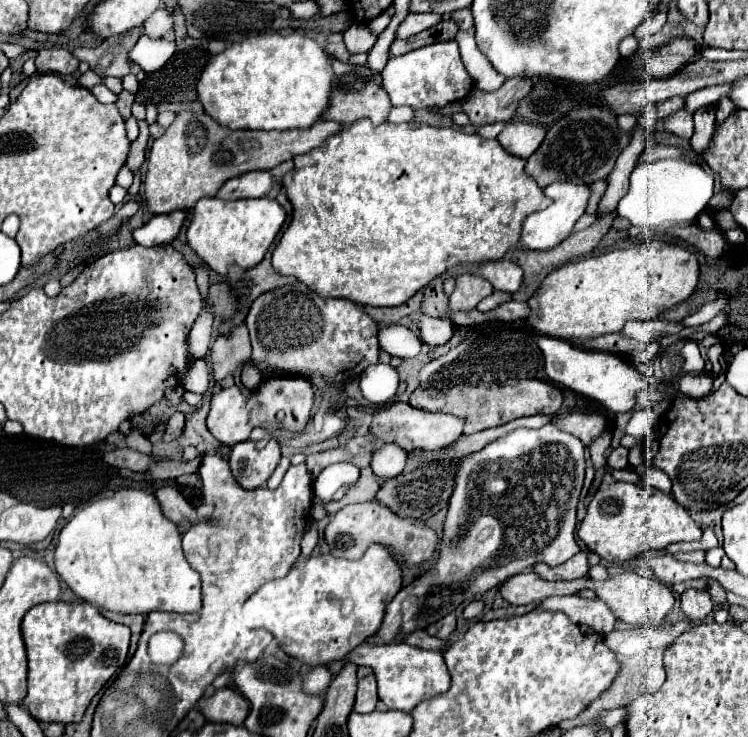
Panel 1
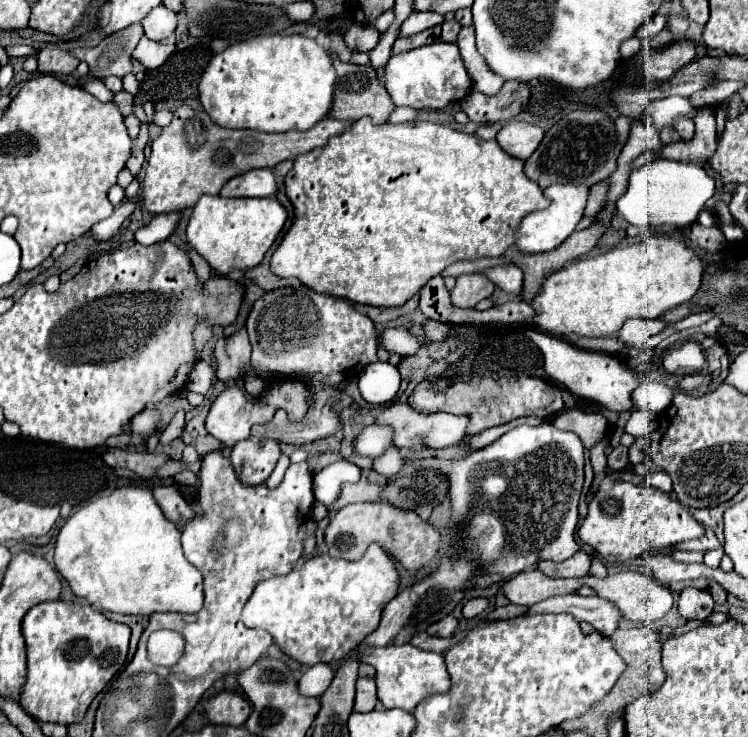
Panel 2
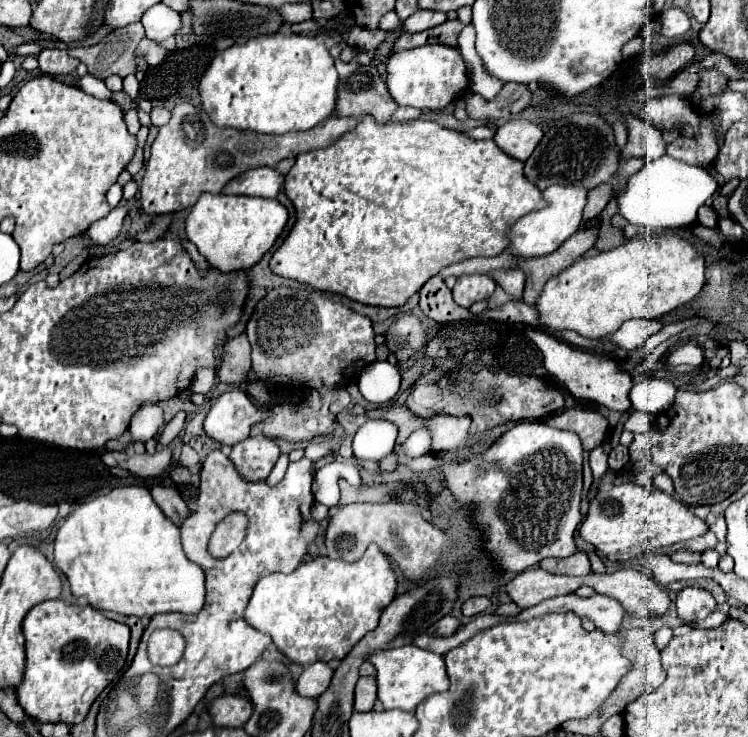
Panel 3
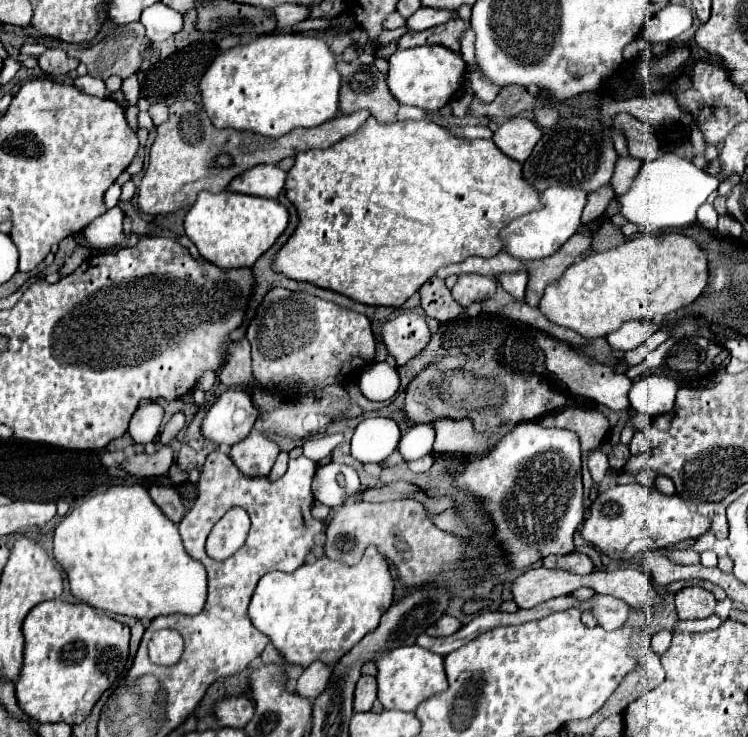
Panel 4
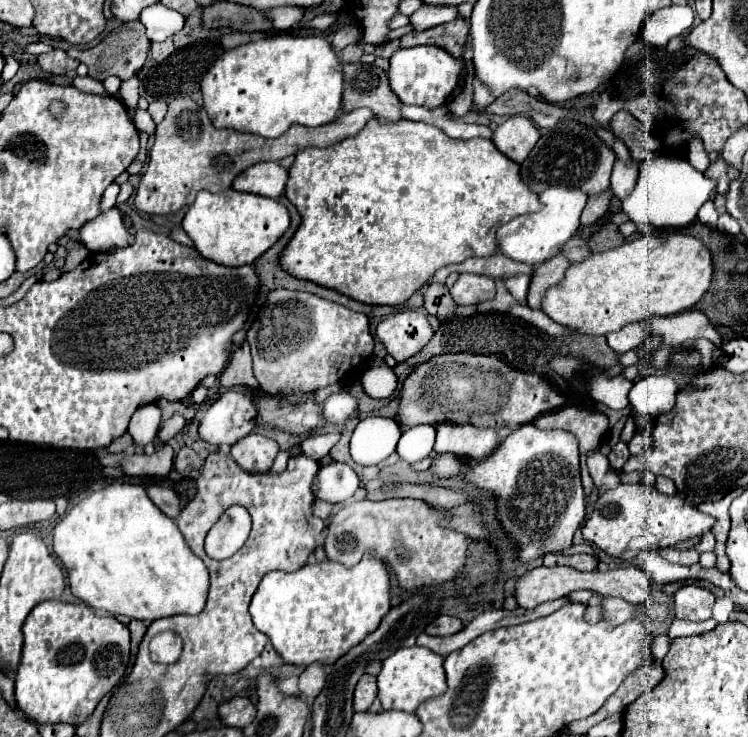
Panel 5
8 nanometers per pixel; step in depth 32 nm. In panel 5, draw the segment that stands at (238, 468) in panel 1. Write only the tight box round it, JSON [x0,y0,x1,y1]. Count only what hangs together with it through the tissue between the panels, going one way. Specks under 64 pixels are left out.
[232,434,278,472]

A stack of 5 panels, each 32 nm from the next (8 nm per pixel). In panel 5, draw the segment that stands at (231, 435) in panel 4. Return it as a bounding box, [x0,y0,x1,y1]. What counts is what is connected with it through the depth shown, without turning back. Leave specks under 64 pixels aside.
[200,390,258,444]

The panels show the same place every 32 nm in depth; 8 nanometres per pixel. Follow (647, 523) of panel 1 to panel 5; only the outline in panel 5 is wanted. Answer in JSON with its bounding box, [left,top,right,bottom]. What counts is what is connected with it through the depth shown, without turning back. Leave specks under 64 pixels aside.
[582,482,714,560]

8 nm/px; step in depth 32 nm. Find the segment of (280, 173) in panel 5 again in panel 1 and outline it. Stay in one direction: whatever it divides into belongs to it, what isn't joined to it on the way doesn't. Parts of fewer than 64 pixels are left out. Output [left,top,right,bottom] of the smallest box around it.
[216,172,272,200]

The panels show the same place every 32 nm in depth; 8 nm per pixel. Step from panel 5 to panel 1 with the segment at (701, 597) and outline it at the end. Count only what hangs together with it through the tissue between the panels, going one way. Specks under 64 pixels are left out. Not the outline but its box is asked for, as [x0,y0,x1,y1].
[680,590,714,620]

